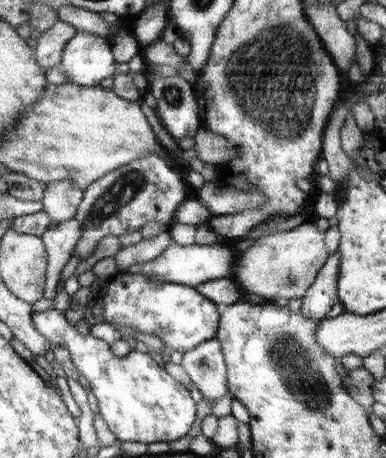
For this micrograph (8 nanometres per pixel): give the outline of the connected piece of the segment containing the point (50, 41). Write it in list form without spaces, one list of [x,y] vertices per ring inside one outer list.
[[[56,22],[52,29],[42,32],[37,38],[36,56],[41,67],[59,66],[66,43],[77,33],[76,28],[66,22]]]

